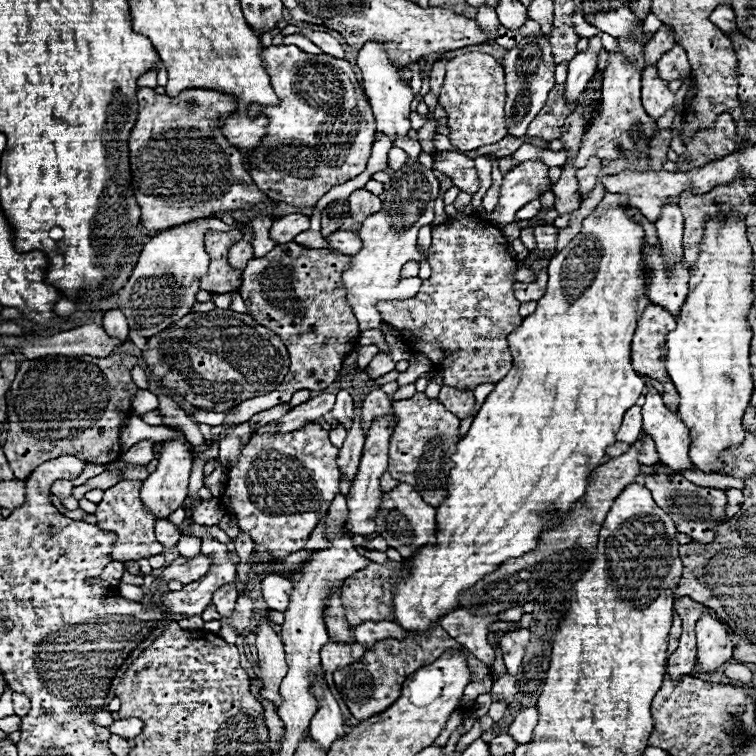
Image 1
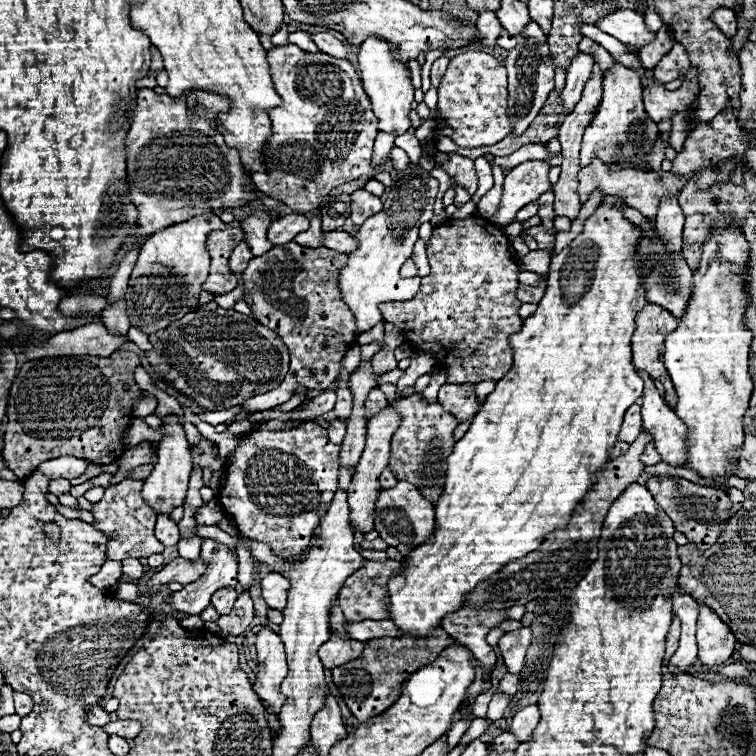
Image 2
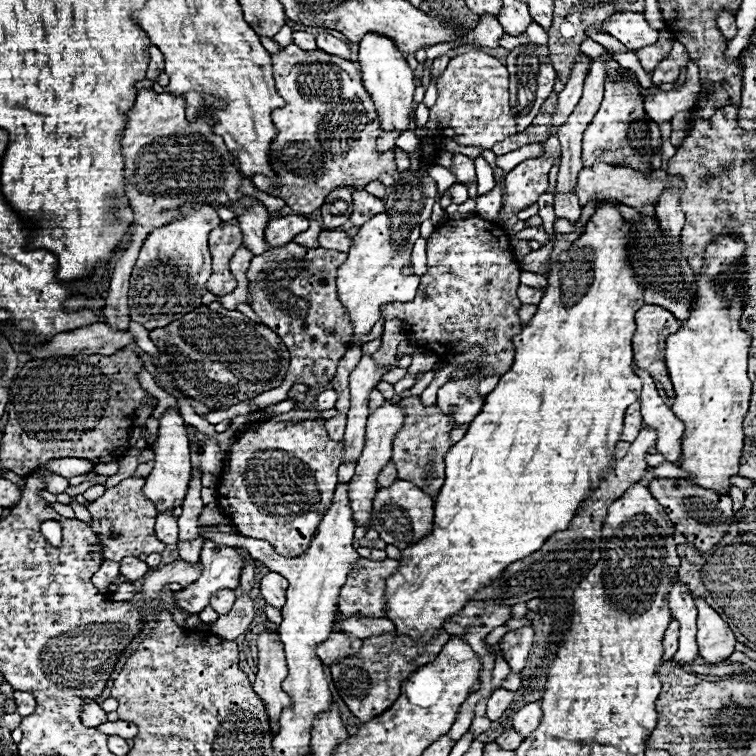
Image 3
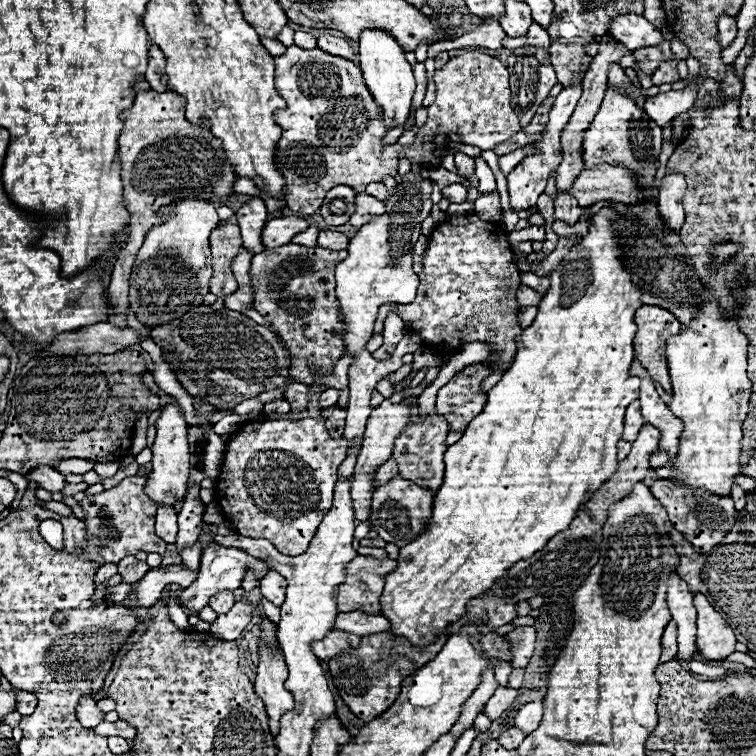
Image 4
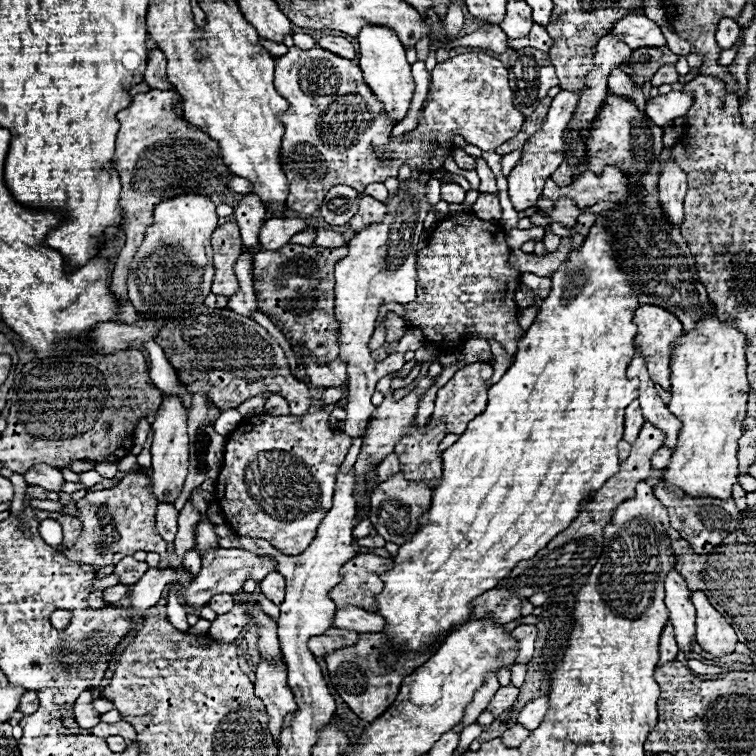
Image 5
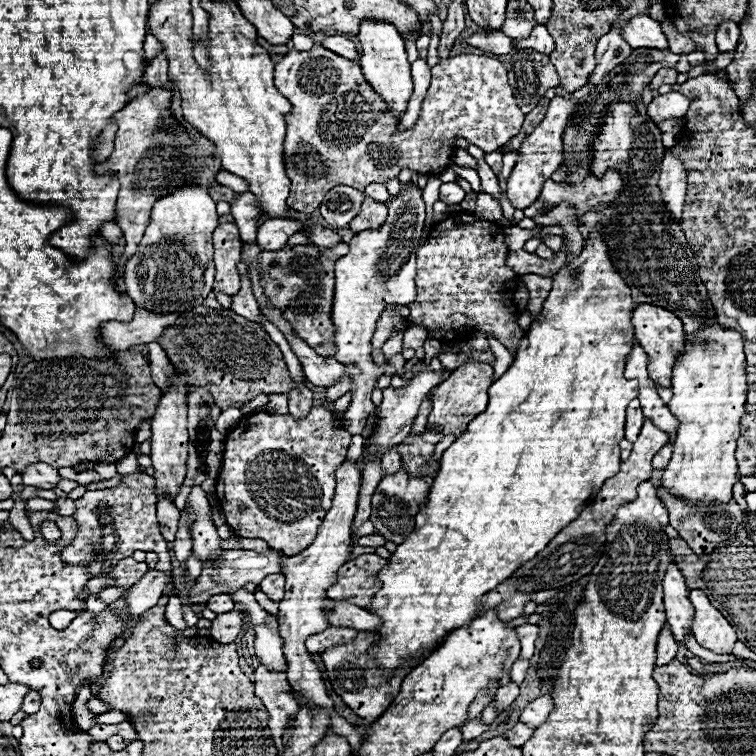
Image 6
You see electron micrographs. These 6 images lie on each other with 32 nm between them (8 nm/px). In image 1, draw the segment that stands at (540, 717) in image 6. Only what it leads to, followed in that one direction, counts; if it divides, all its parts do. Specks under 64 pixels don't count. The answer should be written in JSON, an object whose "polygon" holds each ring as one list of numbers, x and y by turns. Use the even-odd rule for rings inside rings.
{"polygon":[[526,708,524,712,520,712,520,714,514,718,514,722,510,724,508,734,514,738,516,744,526,744,526,742,530,742,530,738,532,738,532,730,534,730,536,722,538,722,538,712,536,712,536,708]]}

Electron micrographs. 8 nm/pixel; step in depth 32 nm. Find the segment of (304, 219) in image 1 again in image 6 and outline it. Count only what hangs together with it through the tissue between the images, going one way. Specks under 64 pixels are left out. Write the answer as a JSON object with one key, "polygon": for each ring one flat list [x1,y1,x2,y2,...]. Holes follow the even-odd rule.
{"polygon":[[270,218,258,228,258,244,264,250,278,250,288,244,288,238,296,232,304,230,302,220,286,220,286,218]]}

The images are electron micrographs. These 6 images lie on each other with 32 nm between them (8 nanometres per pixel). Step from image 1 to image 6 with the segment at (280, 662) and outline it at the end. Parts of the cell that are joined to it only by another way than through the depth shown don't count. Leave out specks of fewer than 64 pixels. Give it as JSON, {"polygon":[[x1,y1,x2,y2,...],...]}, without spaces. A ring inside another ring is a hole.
{"polygon":[[266,666,256,668,256,696,264,702,272,730,272,738,276,748,282,752,282,732,286,728,286,720,298,714,298,702,290,694,290,686,286,682,284,672,270,672]]}

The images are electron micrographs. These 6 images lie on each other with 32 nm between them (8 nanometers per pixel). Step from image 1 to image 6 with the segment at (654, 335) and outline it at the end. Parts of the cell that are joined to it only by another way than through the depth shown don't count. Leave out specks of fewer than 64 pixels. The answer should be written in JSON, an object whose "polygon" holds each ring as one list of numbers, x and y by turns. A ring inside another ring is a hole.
{"polygon":[[640,304,632,312,632,324,636,328,634,342,642,344,642,350,648,356,648,372,650,372,650,378,654,382,658,382,660,386,666,386,668,388,670,386,670,376,672,376,674,360,678,356,678,350,684,344,682,322,672,312,666,312,664,308,658,308,654,304]]}

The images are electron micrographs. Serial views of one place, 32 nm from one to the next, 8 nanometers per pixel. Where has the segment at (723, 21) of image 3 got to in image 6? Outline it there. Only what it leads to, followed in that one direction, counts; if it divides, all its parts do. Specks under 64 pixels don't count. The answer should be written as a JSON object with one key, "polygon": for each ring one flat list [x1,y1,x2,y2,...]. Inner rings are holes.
{"polygon":[[722,22,718,26,718,32,716,32,716,42,718,42,718,48,720,52,730,52,736,48,738,44,738,38,740,38,740,28,736,22]]}

